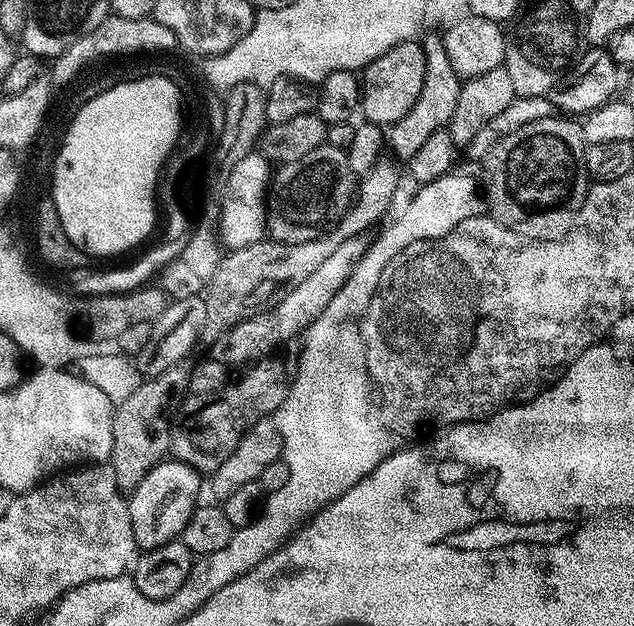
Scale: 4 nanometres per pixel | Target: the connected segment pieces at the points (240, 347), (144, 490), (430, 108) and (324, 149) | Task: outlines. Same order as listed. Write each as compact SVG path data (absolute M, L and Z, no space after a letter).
M360 238L348 240L342 246L338 246L338 250L334 250L334 254L330 254L330 258L326 258L326 262L322 262L322 266L318 266L318 270L314 270L310 278L302 278L302 282L291 285L275 303L264 311L247 316L244 320L239 320L237 324L233 324L231 328L226 328L219 333L213 339L216 341L212 344L211 359L222 362L226 366L232 366L232 364L247 366L275 353L272 351L276 346L295 332L303 333L308 325L322 314L322 310L326 310L330 298L334 298L334 294L342 290L342 286L355 270L356 263L364 255L365 247L365 241Z
M165 458L152 467L150 474L146 474L146 478L142 478L139 486L130 493L128 500L137 549L160 547L175 541L183 533L186 522L190 522L192 512L198 507L196 495L200 492L200 480L201 473L175 458Z
M439 35L428 36L422 40L424 57L426 58L426 78L422 78L422 92L418 94L418 100L414 106L398 122L394 122L387 129L386 144L391 155L397 161L407 162L414 158L419 147L430 138L430 134L447 129L450 118L454 114L454 106L458 106L458 94L462 79L450 64L446 46Z
M327 142L320 144L318 150L310 150L297 164L273 171L264 209L267 235L283 244L317 240L340 221L357 192L358 177L350 168L347 151Z

